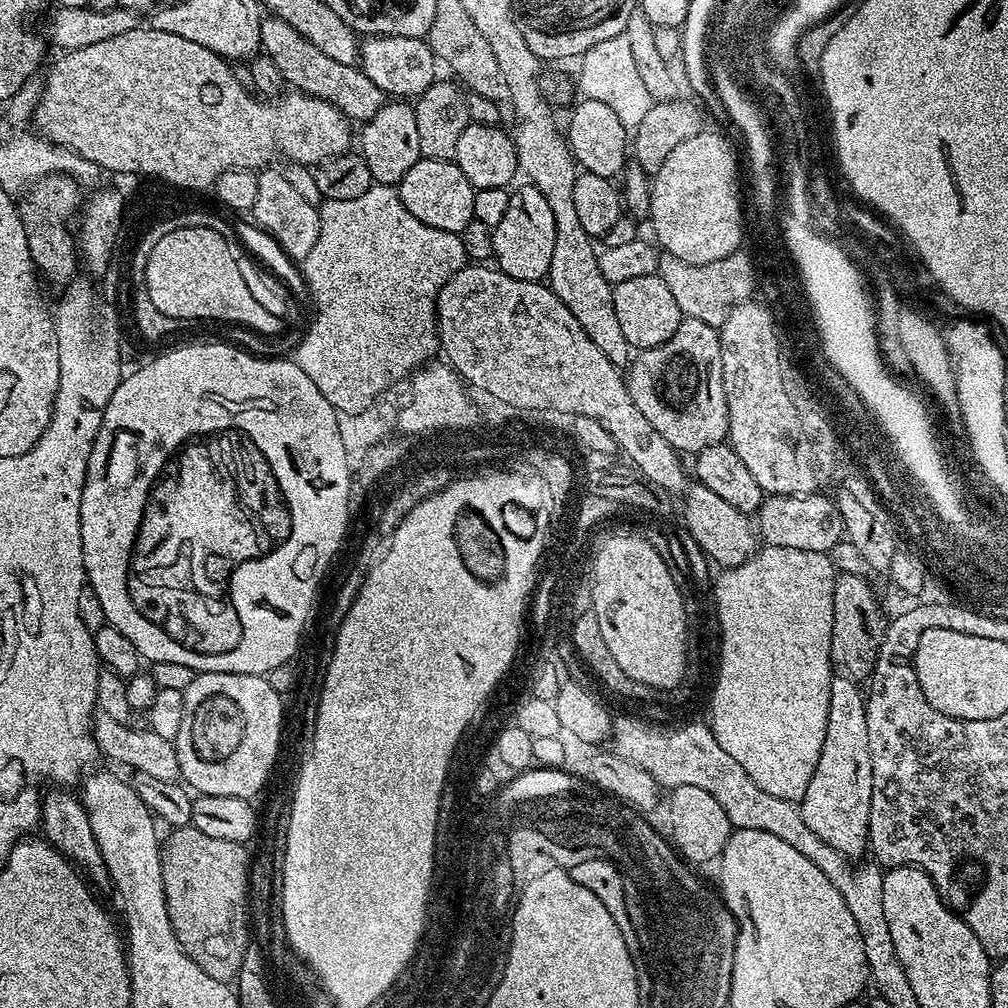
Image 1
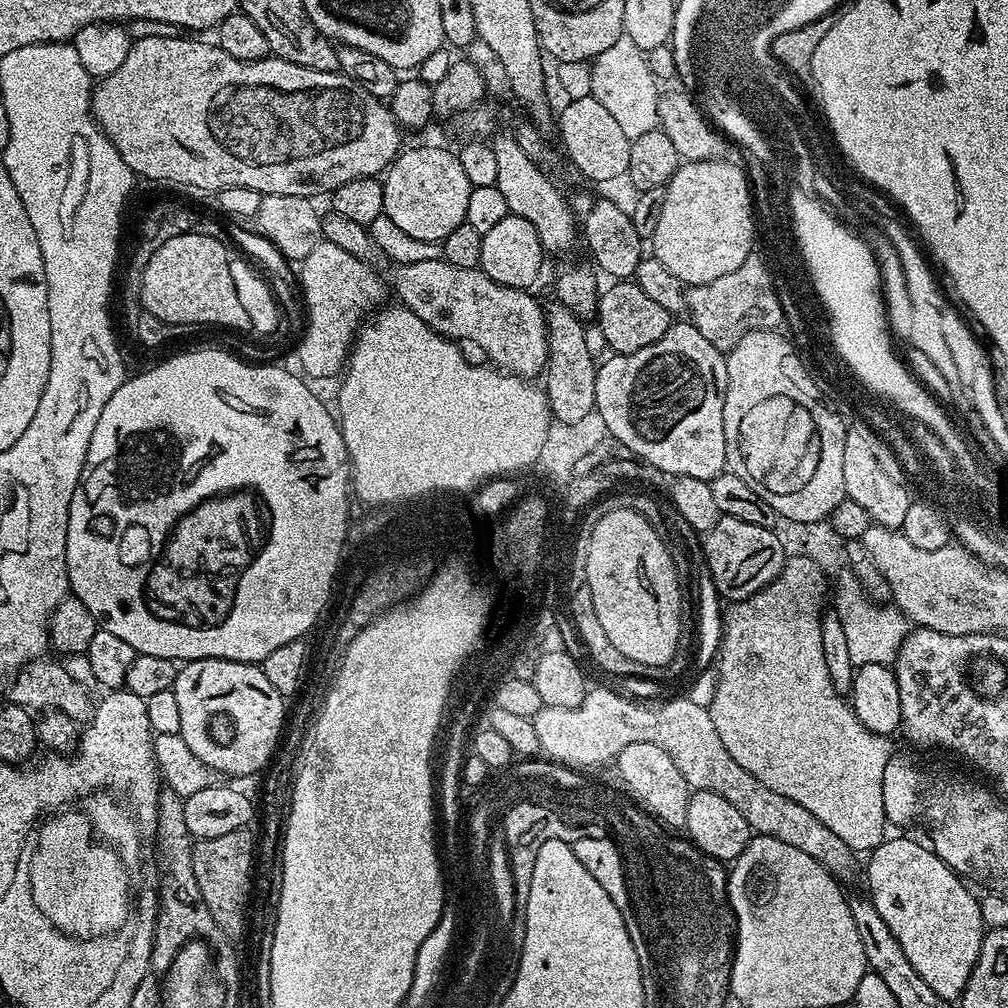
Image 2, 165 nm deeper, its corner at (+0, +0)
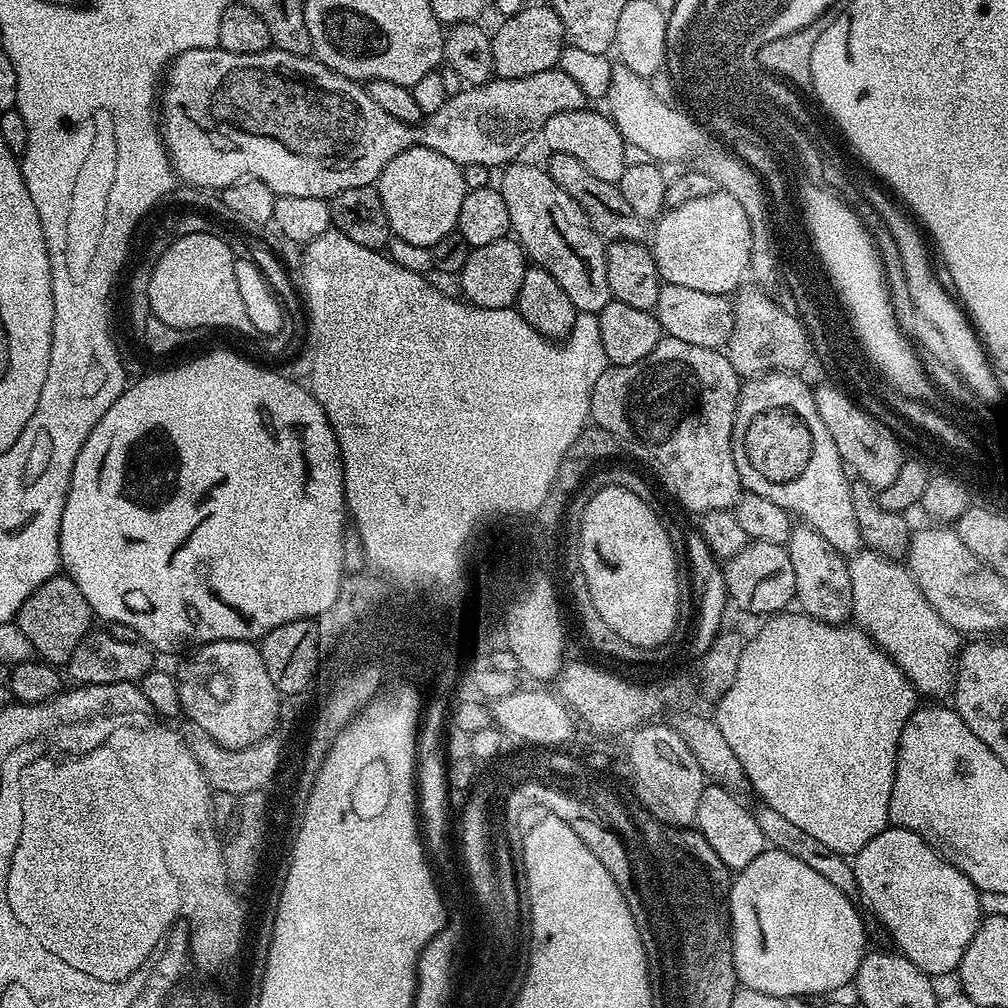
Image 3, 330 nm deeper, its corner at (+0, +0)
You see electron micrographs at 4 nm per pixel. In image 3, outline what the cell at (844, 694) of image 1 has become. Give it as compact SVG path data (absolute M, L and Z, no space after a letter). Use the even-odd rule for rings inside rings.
M796 526L792 529L792 536L788 539L788 553L790 566L794 566L794 582L796 583L795 603L799 611L806 616L813 616L824 624L847 625L853 619L852 603L854 594L850 590L849 561L822 538L812 528Z

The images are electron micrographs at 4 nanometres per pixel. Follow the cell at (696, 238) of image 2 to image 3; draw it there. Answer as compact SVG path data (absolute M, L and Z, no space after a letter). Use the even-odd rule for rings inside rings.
M719 190L707 192L702 198L694 198L677 208L668 208L655 221L654 227L656 233L652 236L650 247L663 283L687 286L688 289L700 290L705 294L725 297L735 293L745 283L743 280L749 275L748 266L754 260L754 233L750 230L750 218L746 218L746 210L742 210L738 198Z

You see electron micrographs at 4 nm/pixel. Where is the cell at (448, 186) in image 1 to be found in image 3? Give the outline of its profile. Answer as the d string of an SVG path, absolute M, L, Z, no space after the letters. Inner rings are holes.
M429 148L406 150L390 161L386 170L382 170L378 187L395 239L410 242L410 246L432 249L446 238L446 234L456 231L458 210L462 210L466 187L463 167L450 162L450 158Z

